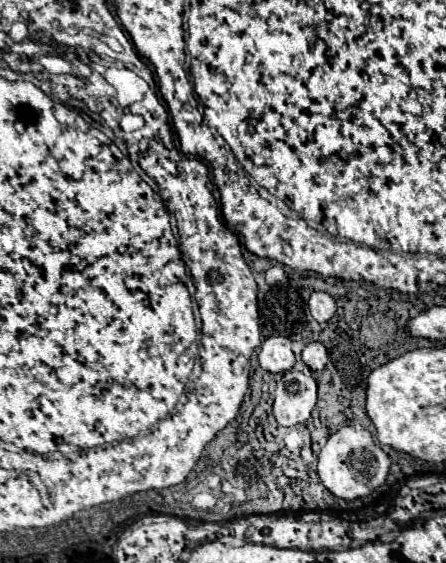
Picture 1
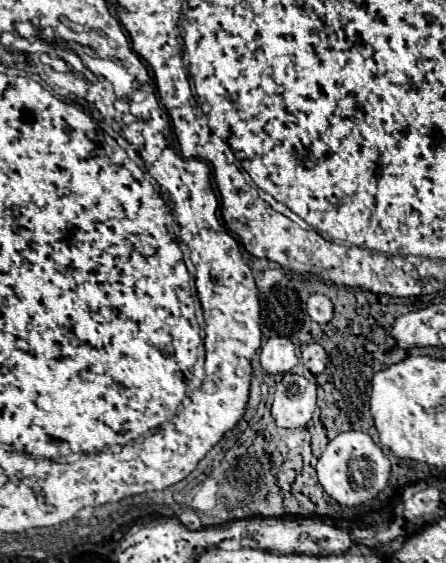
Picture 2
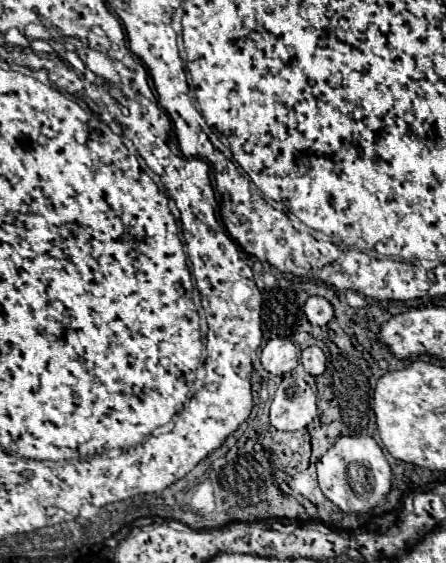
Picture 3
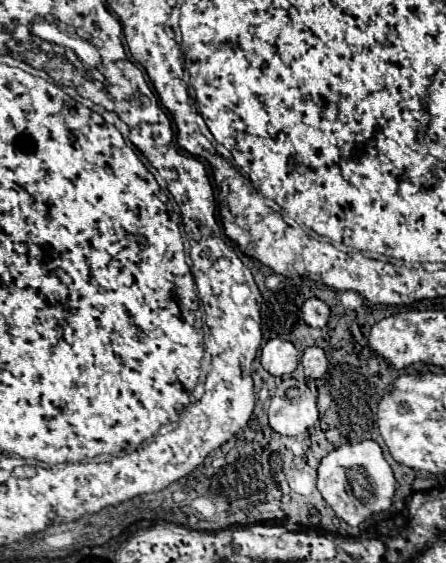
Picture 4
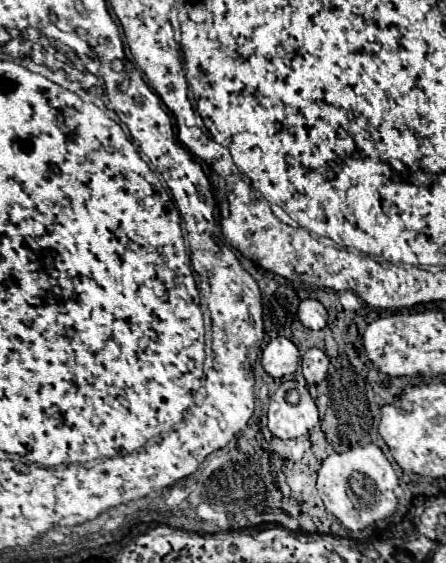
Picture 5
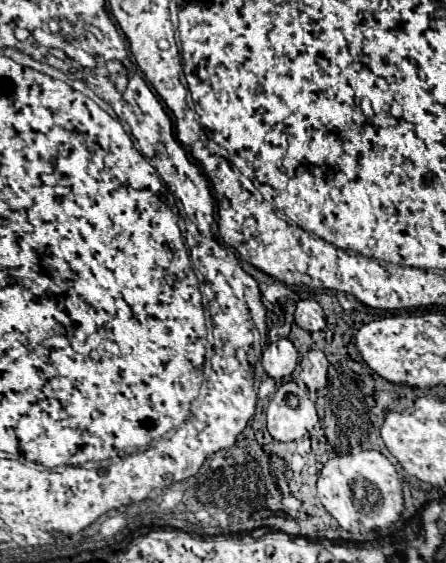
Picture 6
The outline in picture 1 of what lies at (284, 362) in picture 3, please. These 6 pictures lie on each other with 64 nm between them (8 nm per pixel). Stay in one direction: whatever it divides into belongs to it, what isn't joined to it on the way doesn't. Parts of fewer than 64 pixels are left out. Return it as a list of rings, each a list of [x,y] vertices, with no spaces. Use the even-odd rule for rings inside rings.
[[[270,336],[262,342],[258,362],[268,372],[286,372],[294,366],[292,342],[284,336]]]

